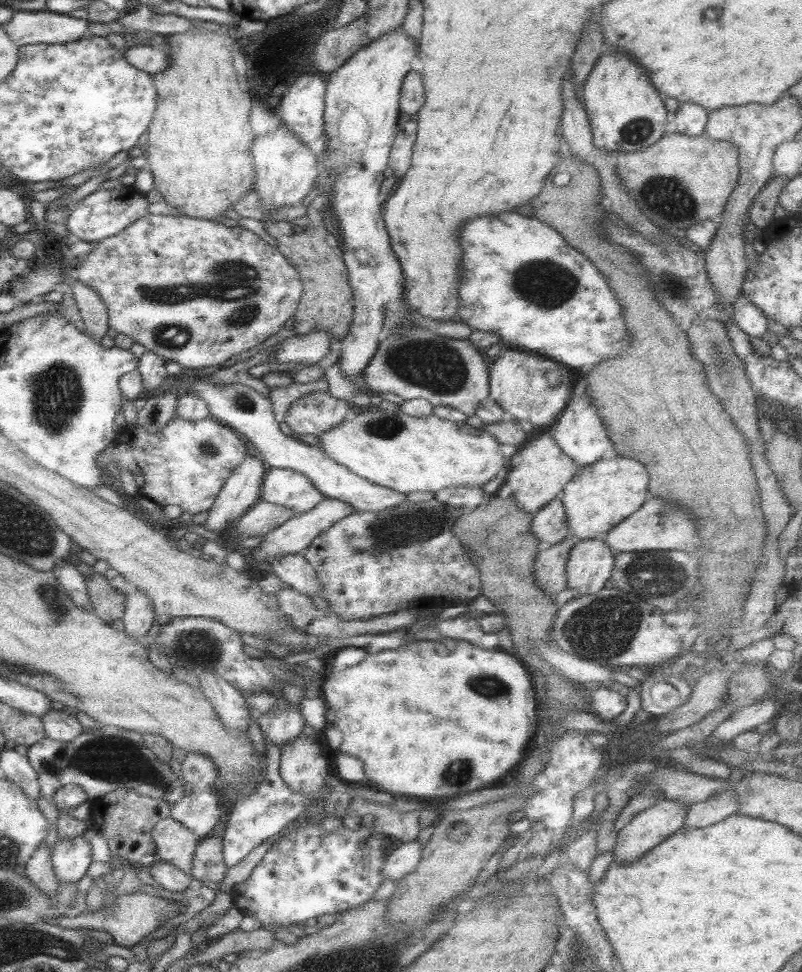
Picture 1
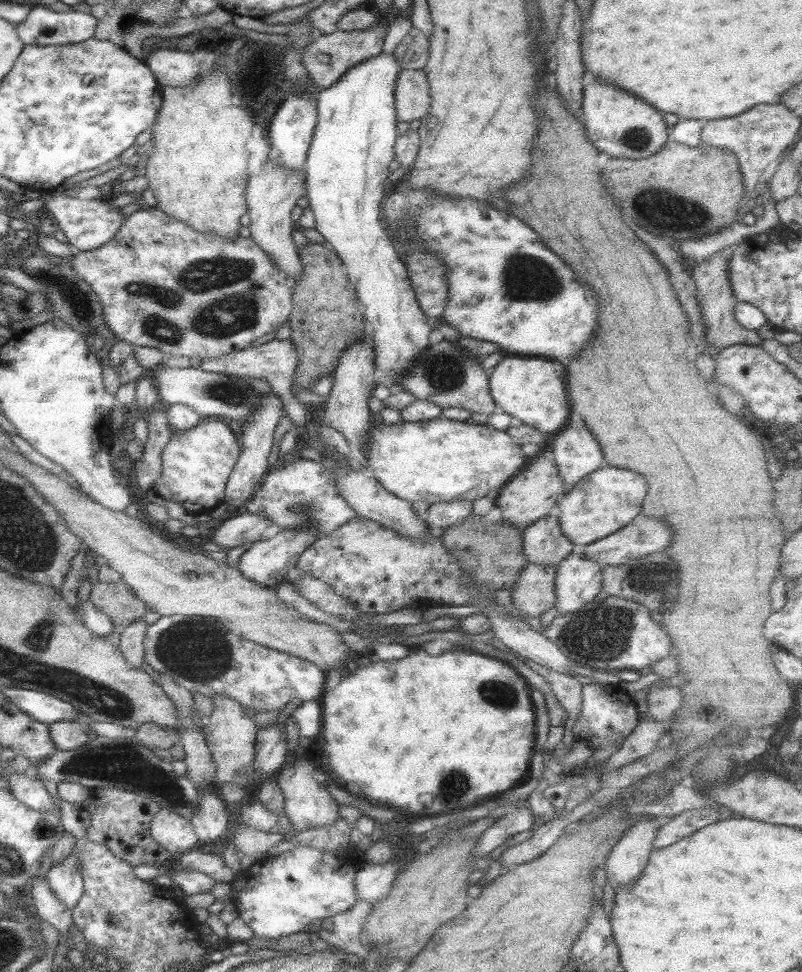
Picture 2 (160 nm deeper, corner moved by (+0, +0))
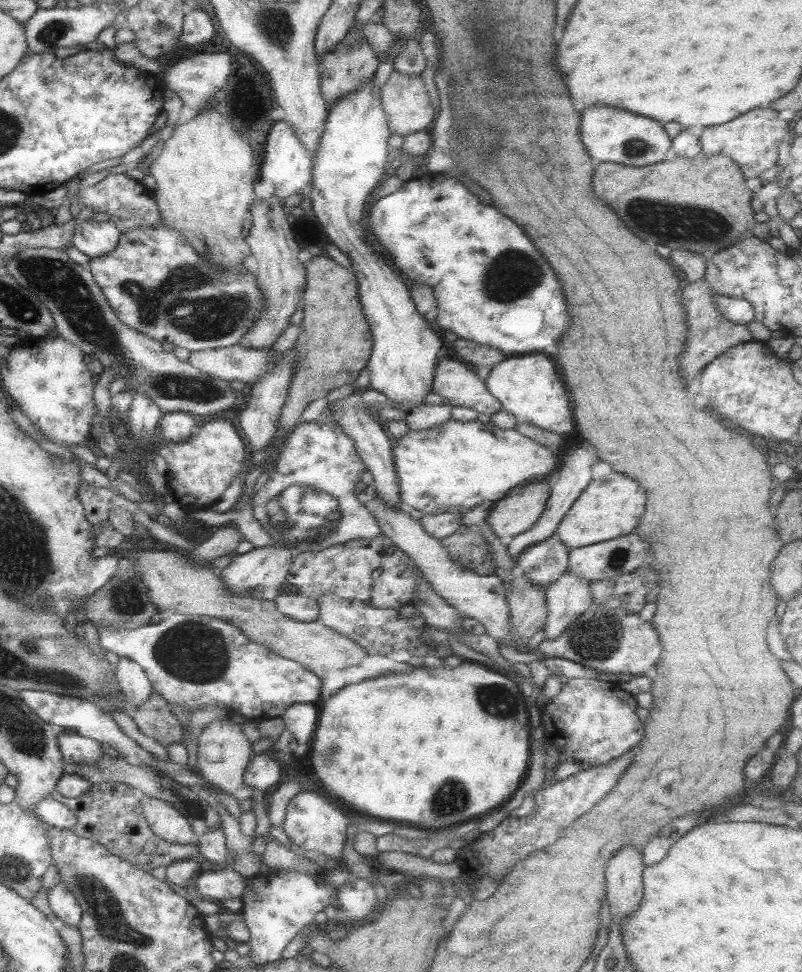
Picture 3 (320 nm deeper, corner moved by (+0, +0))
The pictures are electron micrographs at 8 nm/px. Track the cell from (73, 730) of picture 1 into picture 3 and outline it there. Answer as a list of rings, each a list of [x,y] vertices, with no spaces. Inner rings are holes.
[[[56,731],[56,742],[64,763],[64,775],[71,775],[79,765],[91,765],[102,758],[102,750],[97,742],[73,732],[62,734]]]

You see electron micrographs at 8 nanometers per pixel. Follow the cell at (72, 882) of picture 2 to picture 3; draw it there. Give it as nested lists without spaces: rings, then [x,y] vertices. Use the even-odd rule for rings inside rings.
[[[58,882],[46,891],[49,910],[53,912],[58,923],[77,927],[81,918],[80,906],[76,903],[73,895]]]

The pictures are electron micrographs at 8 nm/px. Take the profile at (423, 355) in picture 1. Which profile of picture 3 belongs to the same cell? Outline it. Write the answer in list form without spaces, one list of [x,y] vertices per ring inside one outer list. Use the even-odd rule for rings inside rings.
[[[437,360],[431,383],[431,393],[443,397],[449,406],[462,406],[481,414],[492,415],[502,408],[486,389],[475,369],[458,360]]]

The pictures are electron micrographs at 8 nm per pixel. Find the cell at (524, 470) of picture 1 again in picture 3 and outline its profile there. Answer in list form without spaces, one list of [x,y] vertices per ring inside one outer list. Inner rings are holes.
[[[545,477],[512,488],[490,507],[486,516],[488,529],[497,538],[520,535],[533,526],[543,512],[548,492]]]

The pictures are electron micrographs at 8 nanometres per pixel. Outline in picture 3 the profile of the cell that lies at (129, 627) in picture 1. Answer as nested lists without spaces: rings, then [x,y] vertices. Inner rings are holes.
[[[119,658],[112,671],[115,684],[125,701],[125,712],[131,715],[149,699],[152,692],[149,679],[139,665],[126,658]]]

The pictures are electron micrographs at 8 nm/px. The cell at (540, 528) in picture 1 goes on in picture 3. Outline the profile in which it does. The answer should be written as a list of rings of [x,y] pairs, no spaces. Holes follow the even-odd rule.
[[[552,535],[520,552],[514,564],[531,584],[544,590],[566,572],[567,557],[568,548]]]

